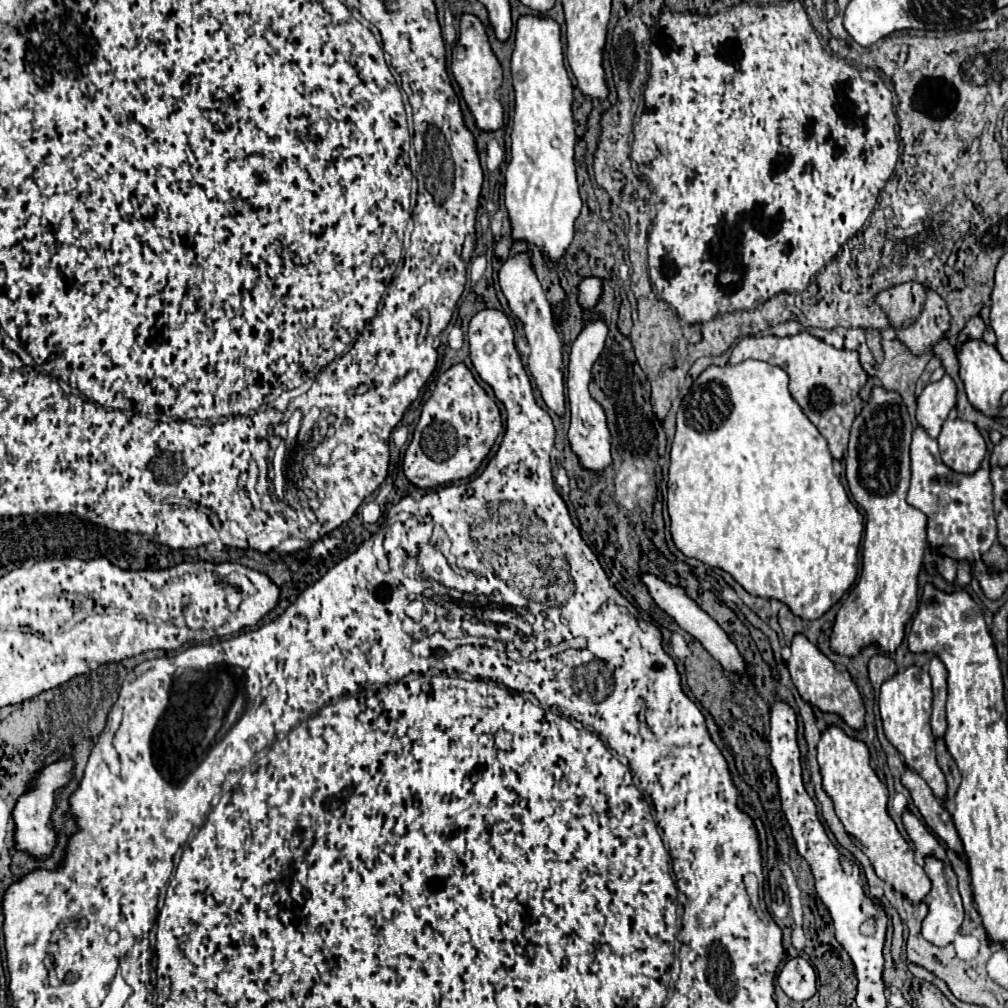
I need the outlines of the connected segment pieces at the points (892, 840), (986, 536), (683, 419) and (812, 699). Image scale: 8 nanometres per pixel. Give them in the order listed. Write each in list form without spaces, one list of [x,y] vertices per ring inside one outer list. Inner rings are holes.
[[[830,726],[818,744],[818,764],[822,772],[822,786],[834,802],[840,822],[852,836],[854,844],[868,856],[876,876],[904,894],[912,904],[920,904],[930,892],[930,880],[924,868],[916,864],[912,846],[904,840],[886,812],[888,790],[870,766],[870,752],[866,744],[846,736],[844,730]]]
[[[922,428],[912,434],[910,446],[912,458],[912,482],[908,490],[908,504],[922,510],[928,516],[928,546],[942,556],[954,560],[976,562],[996,542],[996,520],[992,510],[992,482],[990,472],[978,468],[974,474],[962,474],[948,468],[940,460],[938,442],[932,440]]]
[[[744,360],[736,366],[710,366],[706,368],[692,384],[690,392],[684,396],[678,408],[678,422],[676,422],[676,436],[672,440],[670,450],[670,470],[668,470],[668,498],[666,498],[668,514],[670,514],[670,534],[676,548],[686,558],[696,558],[712,568],[722,568],[728,572],[748,594],[760,598],[776,598],[786,604],[792,614],[804,620],[816,620],[824,612],[836,604],[844,592],[854,584],[858,576],[858,546],[864,530],[864,518],[856,510],[856,506],[846,496],[844,486],[840,484],[838,476],[832,470],[832,456],[828,452],[828,444],[818,428],[806,418],[800,406],[788,392],[788,376],[782,368],[760,362],[760,360]]]
[[[800,634],[794,636],[790,648],[792,648],[792,656],[788,660],[788,670],[790,670],[792,682],[798,688],[802,700],[820,708],[822,712],[838,714],[856,732],[864,730],[866,708],[850,674],[846,670],[838,670],[812,642],[808,642],[806,636],[800,636]]]

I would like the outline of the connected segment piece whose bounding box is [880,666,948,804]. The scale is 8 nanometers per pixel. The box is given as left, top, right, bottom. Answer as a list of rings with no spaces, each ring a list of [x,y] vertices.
[[[910,666],[904,672],[898,672],[888,682],[882,684],[880,716],[884,722],[886,738],[902,754],[906,766],[910,766],[916,774],[920,774],[932,788],[934,796],[942,804],[946,804],[948,784],[946,784],[946,778],[936,762],[934,734],[930,728],[930,712],[932,712],[932,686],[930,686],[930,676],[928,676],[926,668]]]

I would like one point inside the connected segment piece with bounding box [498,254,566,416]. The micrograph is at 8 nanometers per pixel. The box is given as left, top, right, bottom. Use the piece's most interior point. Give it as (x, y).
(525, 296)

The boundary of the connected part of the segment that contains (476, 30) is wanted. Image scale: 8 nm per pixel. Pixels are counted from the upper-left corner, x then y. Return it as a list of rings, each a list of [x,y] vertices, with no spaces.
[[[462,14],[460,38],[452,50],[452,74],[462,90],[462,96],[482,130],[498,130],[502,126],[502,104],[496,100],[496,90],[502,84],[502,68],[490,48],[484,24],[474,14]]]

